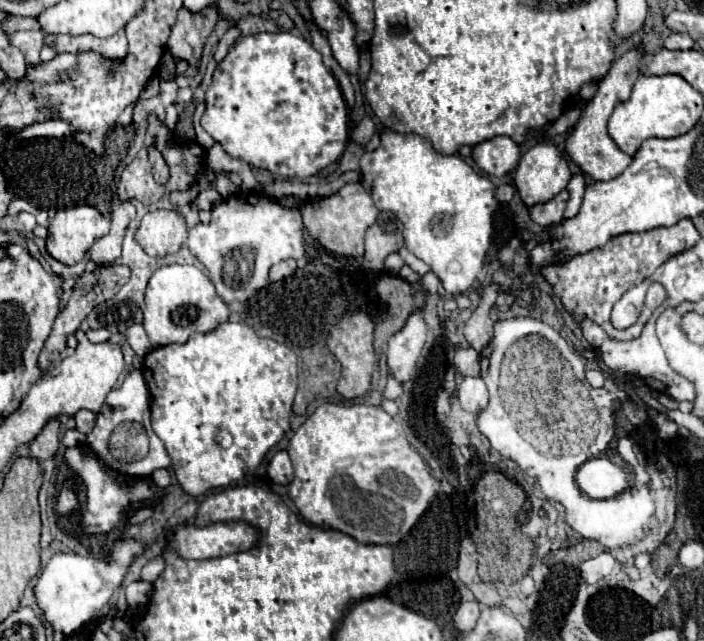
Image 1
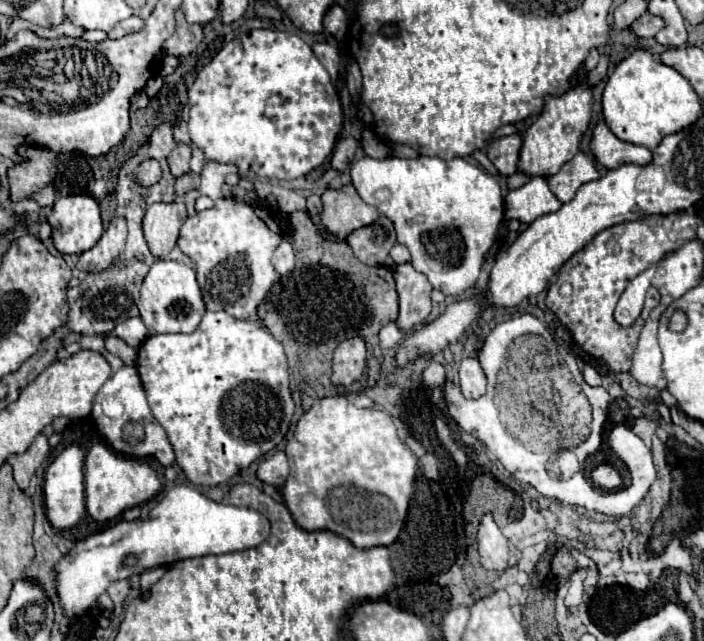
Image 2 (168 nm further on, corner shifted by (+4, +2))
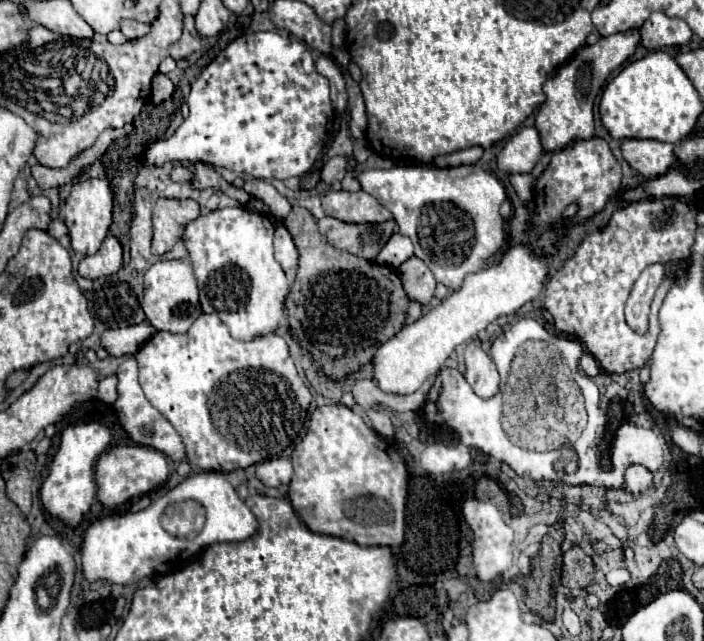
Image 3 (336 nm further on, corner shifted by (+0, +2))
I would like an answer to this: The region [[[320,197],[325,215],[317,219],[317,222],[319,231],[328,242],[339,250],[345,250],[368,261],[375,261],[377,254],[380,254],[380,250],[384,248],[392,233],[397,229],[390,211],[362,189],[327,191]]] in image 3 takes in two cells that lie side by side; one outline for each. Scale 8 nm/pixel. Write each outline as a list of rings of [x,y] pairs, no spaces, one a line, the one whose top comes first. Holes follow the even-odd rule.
[[[362,189],[327,191],[321,197],[325,215],[349,224],[382,223],[393,219],[387,208]]]
[[[324,215],[317,219],[319,231],[339,250],[375,261],[397,229],[394,219],[382,223],[349,224]]]

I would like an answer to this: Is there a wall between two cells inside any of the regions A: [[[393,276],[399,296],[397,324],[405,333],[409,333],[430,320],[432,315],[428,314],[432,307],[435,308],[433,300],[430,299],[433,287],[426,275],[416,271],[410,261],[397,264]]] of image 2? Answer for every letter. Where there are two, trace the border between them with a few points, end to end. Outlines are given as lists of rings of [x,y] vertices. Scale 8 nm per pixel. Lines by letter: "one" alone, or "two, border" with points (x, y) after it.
A: one

